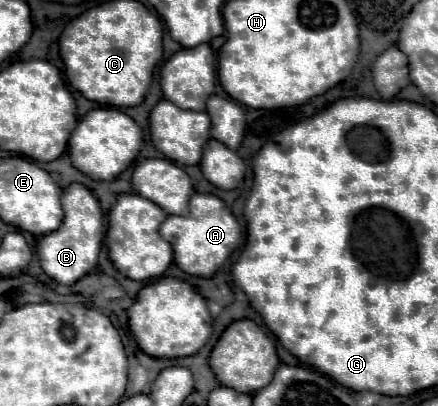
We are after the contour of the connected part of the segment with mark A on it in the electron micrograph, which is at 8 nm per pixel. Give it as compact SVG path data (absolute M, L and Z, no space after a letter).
M195 192L191 196L187 216L167 216L159 232L173 246L175 264L183 272L203 278L211 278L242 240L239 222L235 220L231 208L221 198L203 192Z

